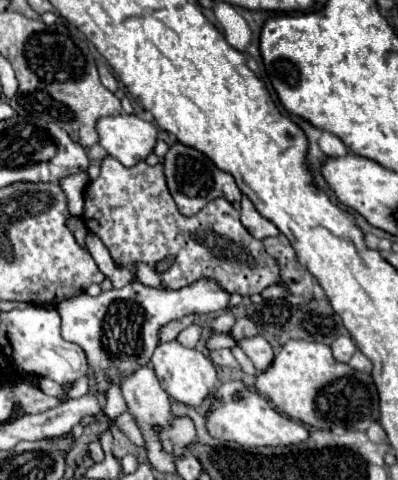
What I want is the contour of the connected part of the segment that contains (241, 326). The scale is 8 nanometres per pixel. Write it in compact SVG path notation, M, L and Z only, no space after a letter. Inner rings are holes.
M248 318L236 320L236 324L234 324L234 328L232 328L232 338L234 338L236 342L240 342L240 340L244 340L244 338L248 338L248 336L256 336L256 334L258 334L258 332L256 332L256 326L254 326L254 322L248 320Z

